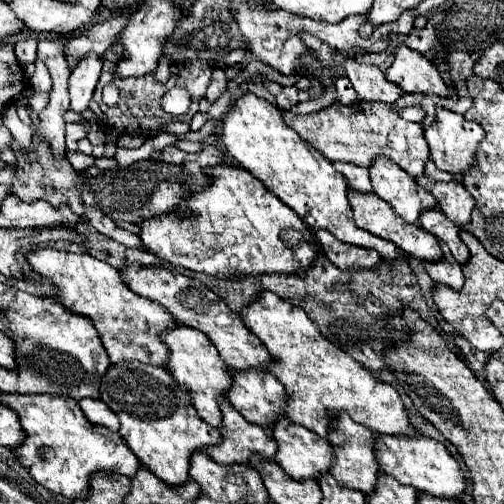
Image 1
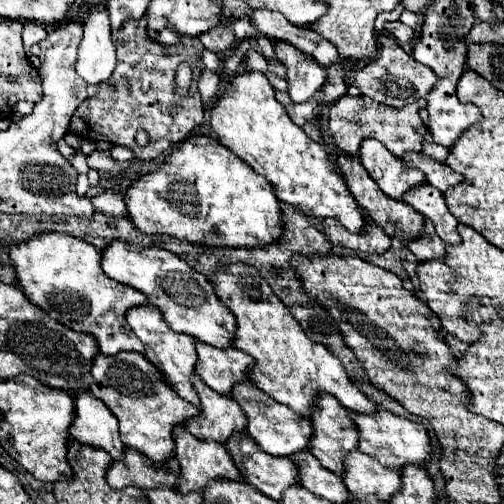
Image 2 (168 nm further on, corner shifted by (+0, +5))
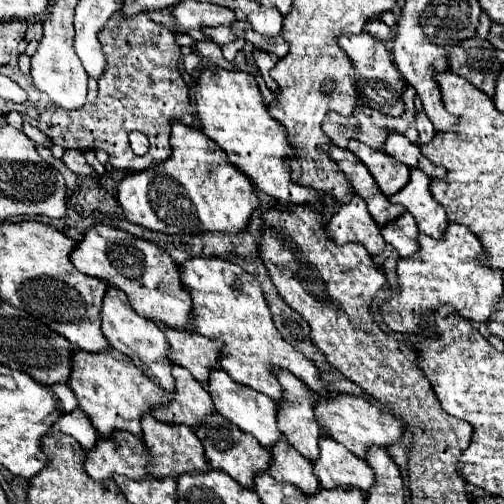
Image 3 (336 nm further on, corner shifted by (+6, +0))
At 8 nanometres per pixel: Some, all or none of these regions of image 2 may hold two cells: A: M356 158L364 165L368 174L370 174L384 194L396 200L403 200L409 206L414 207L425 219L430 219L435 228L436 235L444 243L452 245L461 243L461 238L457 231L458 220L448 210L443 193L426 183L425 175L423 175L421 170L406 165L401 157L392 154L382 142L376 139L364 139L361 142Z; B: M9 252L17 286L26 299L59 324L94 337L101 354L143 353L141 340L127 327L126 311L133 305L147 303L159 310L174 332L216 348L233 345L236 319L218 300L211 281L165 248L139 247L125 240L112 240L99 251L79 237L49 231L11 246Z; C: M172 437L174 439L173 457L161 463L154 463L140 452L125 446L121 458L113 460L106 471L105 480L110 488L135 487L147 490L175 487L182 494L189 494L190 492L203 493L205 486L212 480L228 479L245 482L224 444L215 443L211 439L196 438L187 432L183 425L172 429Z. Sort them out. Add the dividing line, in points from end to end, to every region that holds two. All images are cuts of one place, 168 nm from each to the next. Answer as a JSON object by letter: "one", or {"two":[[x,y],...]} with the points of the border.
{"A":{"two":[[425,183],[411,187],[401,198]]},"B":{"two":[[100,251],[99,263],[101,269],[109,277],[137,289],[148,302]]},"C":{"two":[[172,457],[177,461],[179,470],[175,479],[175,486]]}}

